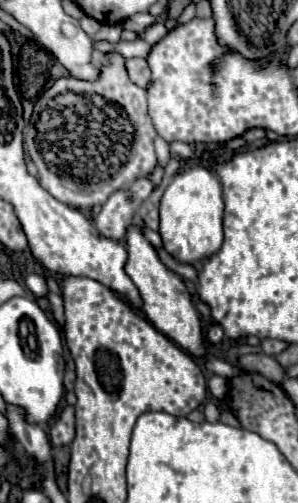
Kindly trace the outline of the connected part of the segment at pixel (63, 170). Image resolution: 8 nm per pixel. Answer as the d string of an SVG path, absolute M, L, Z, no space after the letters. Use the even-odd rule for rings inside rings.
M109 52L105 54L105 60L107 64L99 64L99 78L93 82L77 80L73 76L57 78L55 84L35 102L29 130L23 138L33 164L39 168L39 184L59 202L79 210L103 204L115 190L135 182L137 178L147 178L157 166L157 156L153 150L153 138L157 132L147 114L147 90L129 80L125 58L121 54ZM101 96L105 102L115 106L115 110L109 110L111 114L101 110Z

